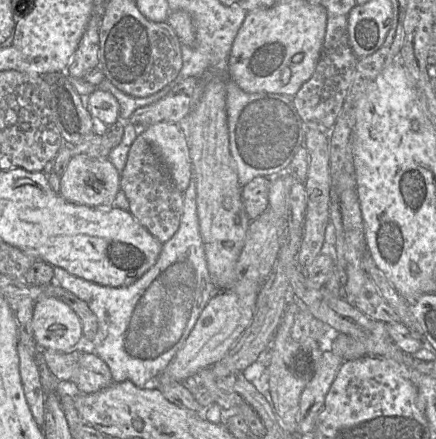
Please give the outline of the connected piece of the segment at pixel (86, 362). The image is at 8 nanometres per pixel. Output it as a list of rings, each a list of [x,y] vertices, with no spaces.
[[[92,350],[83,352],[73,382],[82,394],[92,394],[114,384],[108,366]]]

